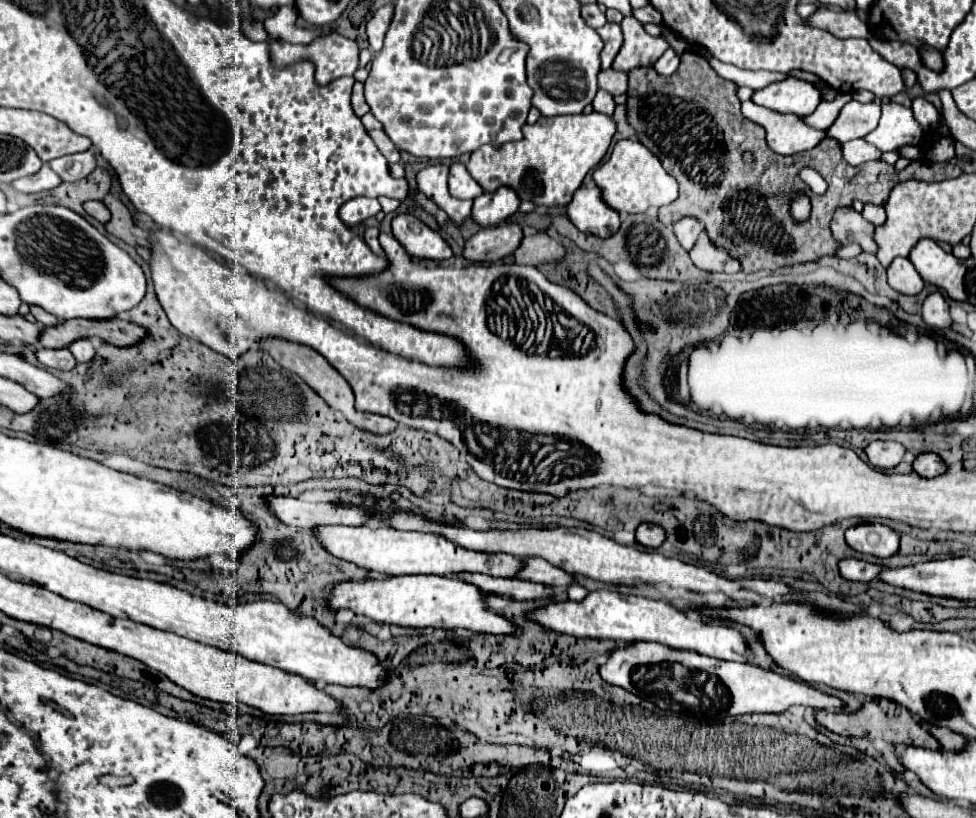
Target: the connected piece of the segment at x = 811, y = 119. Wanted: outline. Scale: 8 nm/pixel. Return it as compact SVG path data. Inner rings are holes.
M837 94L835 100L831 100L831 102L821 102L821 104L817 106L817 110L815 110L811 116L803 118L803 120L805 120L807 124L819 128L819 130L827 130L827 128L835 122L835 118L839 116L841 108L843 108L849 100L851 100L851 94Z

